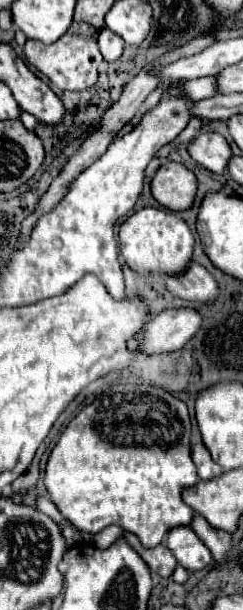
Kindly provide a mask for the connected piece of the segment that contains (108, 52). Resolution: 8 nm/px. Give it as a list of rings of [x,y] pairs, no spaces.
[[[103,28],[99,32],[99,50],[107,62],[117,60],[123,52],[123,46],[125,46],[125,42],[121,40],[121,36],[113,34],[109,28]]]

